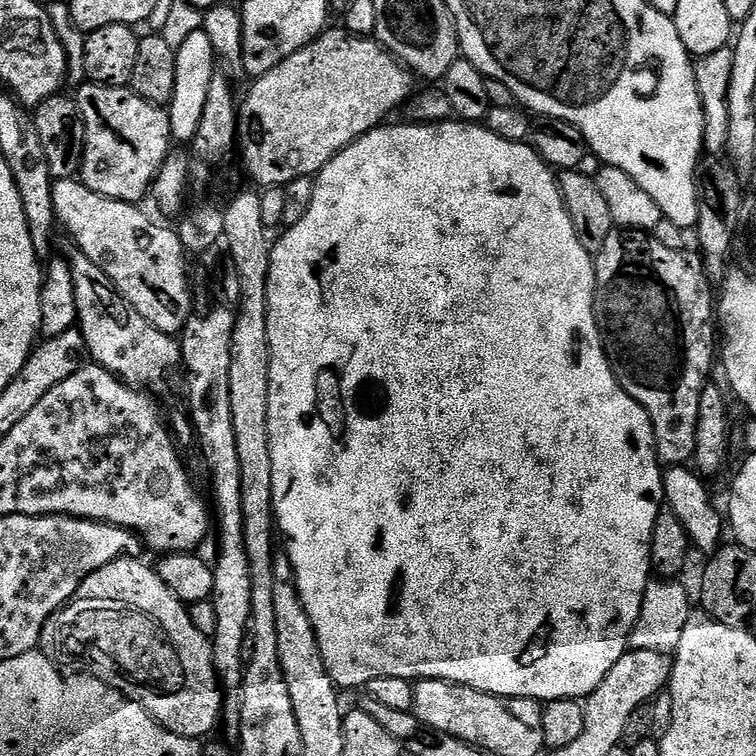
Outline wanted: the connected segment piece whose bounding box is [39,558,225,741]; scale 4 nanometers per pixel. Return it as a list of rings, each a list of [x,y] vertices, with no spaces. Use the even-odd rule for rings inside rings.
[[[125,558],[102,566],[102,570],[94,570],[78,586],[76,595],[46,622],[39,651],[61,669],[87,674],[118,689],[126,698],[138,702],[166,730],[199,741],[200,736],[210,735],[215,728],[217,731],[224,707],[225,693],[216,671],[212,641],[190,622],[188,605],[162,582],[159,571],[142,561]]]

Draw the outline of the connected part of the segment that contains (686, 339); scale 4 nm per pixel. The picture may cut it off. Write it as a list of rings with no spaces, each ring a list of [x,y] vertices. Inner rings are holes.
[[[614,230],[606,238],[602,250],[595,253],[596,265],[596,303],[599,315],[602,317],[602,332],[606,337],[606,347],[614,361],[614,367],[620,384],[648,412],[654,426],[656,435],[656,452],[661,461],[668,466],[684,466],[695,457],[698,446],[698,412],[702,406],[702,392],[710,383],[708,376],[712,372],[712,363],[718,360],[718,324],[714,319],[714,288],[709,284],[707,274],[704,272],[704,264],[701,257],[695,251],[679,252],[670,250],[655,235],[647,232],[634,232],[631,230]]]

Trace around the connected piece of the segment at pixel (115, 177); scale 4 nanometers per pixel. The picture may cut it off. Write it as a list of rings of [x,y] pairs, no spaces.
[[[84,82],[78,90],[80,93],[75,93],[74,99],[82,110],[86,126],[84,161],[79,179],[106,199],[139,205],[147,192],[149,195],[157,174],[174,148],[167,111],[159,104],[143,100],[128,86],[115,88]]]

